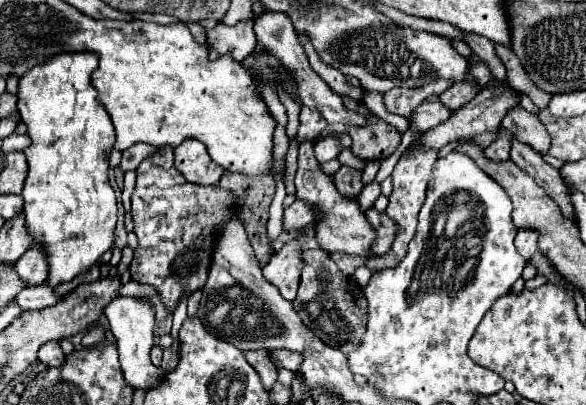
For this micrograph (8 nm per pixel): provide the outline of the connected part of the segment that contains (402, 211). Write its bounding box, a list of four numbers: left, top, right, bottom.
[366,150,438,272]

